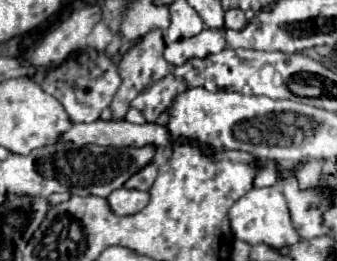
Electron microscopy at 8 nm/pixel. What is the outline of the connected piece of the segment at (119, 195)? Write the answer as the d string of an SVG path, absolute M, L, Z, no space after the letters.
M118 188L108 196L110 208L118 216L128 216L140 212L150 200L150 194L144 190L128 190L128 188Z

